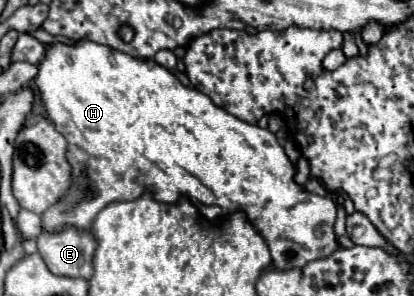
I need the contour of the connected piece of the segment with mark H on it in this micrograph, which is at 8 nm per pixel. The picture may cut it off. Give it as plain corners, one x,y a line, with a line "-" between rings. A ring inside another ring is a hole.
88,40
78,42
76,46
50,44
46,48
46,58
38,66
36,86
50,120
68,142
66,158
72,166
68,192
40,214
44,232
58,232
70,226
78,232
86,232
90,230
94,216
108,204
136,200
150,192
154,200
164,204
178,204
178,196
186,196
196,206
200,218
210,224
220,224
224,216
244,210
248,222
266,240
272,254
272,268
276,270
292,270
292,266
302,268
308,262
328,258
342,248
334,234
334,202
328,196
318,194
312,194
310,198
310,192
296,184
296,168
276,136
214,106
208,96
200,94
196,88
184,86
176,74
164,66
142,62

